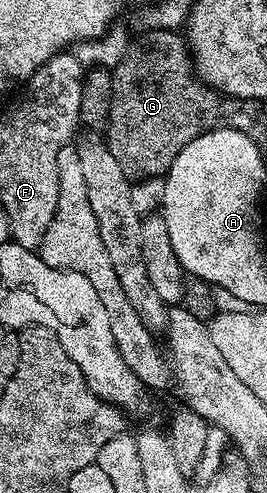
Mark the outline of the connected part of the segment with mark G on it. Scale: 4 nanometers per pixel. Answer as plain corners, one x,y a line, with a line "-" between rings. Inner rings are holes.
146,29
129,40
121,61
111,70
112,98
110,99
110,119
106,130
106,143
110,147
110,155
118,159
118,167
130,179
136,177
163,178
170,171
174,159
186,147
186,143
194,143
198,135
217,128
221,120
221,94
209,87
205,81
196,76
195,68
190,60
190,50
185,38
174,29

